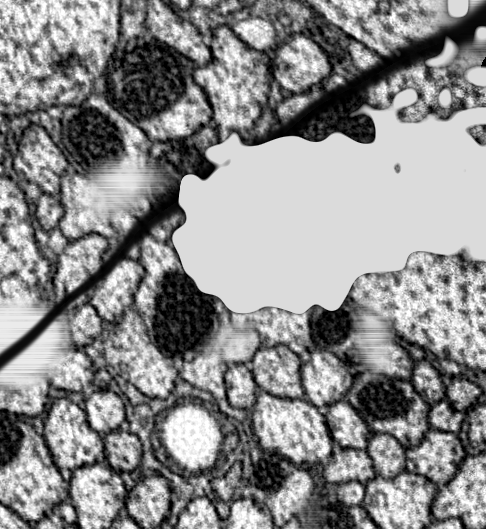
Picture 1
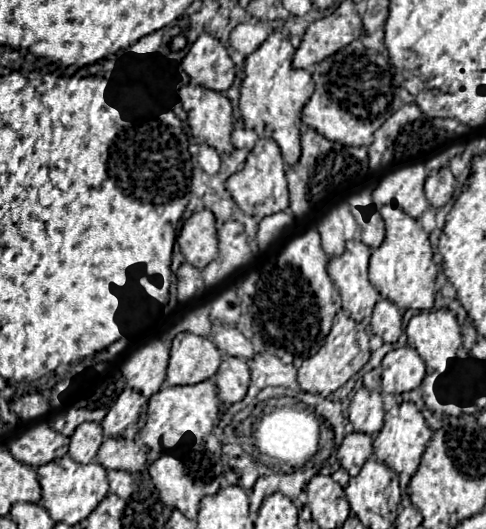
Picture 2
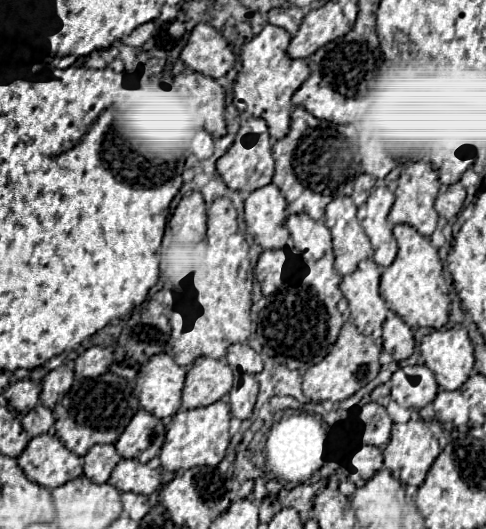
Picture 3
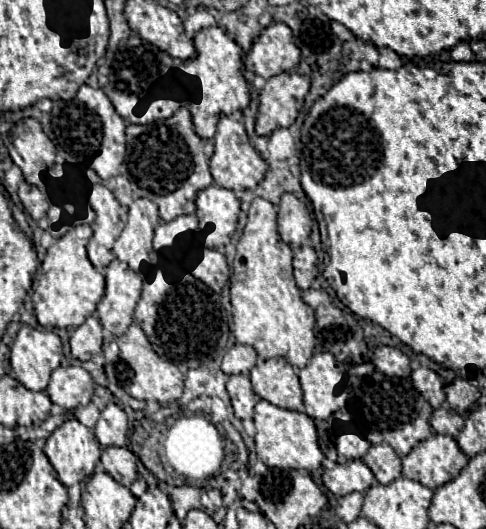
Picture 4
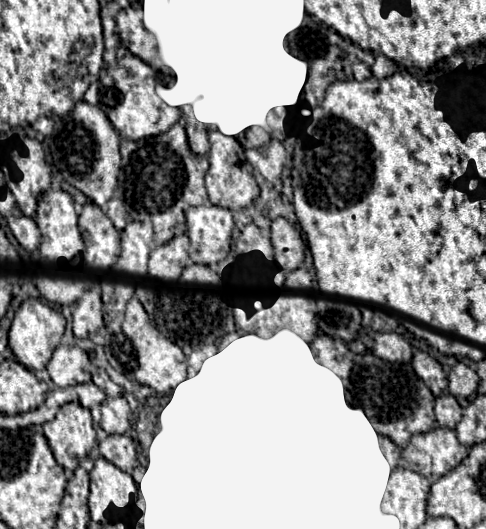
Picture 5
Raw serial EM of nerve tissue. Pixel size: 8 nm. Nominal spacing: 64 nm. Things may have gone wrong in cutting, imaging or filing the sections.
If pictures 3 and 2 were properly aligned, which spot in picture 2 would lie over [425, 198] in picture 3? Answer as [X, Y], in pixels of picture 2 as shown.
[415, 182]

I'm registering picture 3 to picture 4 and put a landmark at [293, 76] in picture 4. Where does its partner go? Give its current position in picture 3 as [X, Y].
[192, 76]

